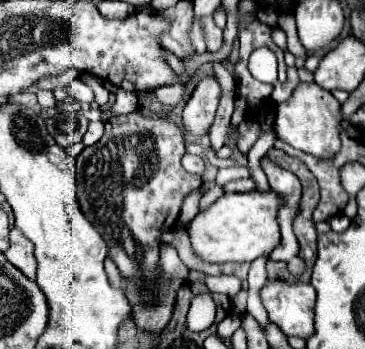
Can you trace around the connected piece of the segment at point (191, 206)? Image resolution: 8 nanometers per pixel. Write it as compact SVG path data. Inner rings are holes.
M200 186L196 192L188 194L188 198L184 198L184 206L182 206L182 214L180 214L182 222L190 222L198 214L198 198L200 198L202 190L204 190L204 186Z

